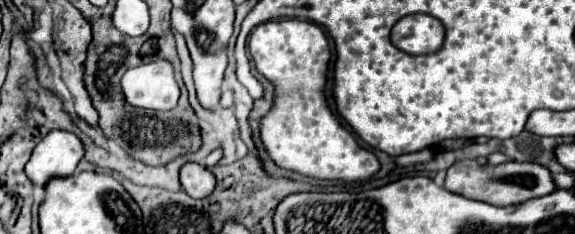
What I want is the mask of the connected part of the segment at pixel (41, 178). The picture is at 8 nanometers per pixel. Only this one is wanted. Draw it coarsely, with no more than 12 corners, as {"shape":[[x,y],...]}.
{"shape":[[54,130],[34,148],[26,174],[44,186],[70,176],[82,158],[82,140]]}

